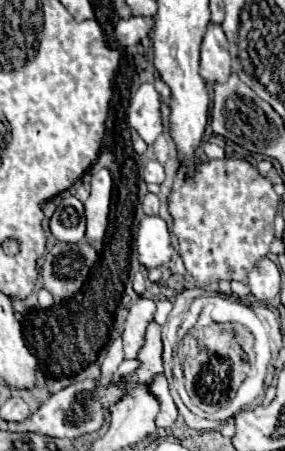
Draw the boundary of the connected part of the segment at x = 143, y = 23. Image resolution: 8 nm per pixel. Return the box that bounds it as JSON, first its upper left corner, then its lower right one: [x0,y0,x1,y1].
[114,17,154,47]

